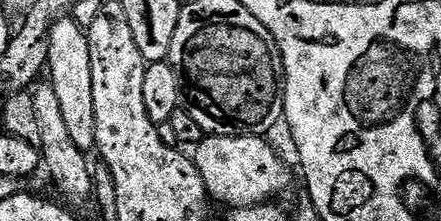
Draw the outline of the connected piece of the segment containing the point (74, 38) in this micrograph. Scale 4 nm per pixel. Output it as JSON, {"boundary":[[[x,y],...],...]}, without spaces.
{"boundary":[[[73,18],[54,20],[48,28],[47,58],[51,66],[51,82],[54,84],[57,101],[60,102],[68,135],[81,152],[89,153],[95,147],[89,35]]]}

